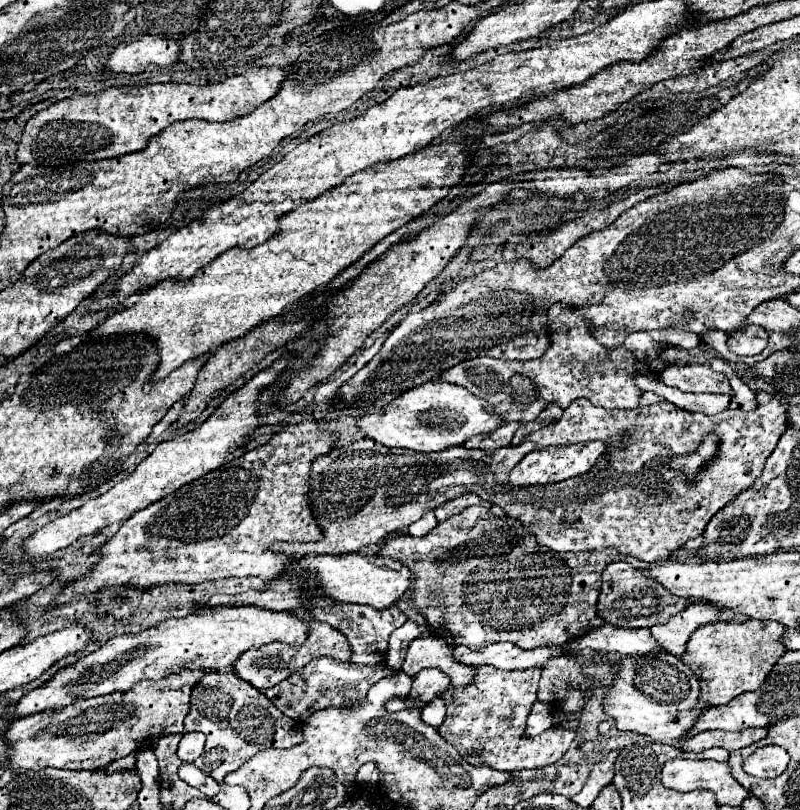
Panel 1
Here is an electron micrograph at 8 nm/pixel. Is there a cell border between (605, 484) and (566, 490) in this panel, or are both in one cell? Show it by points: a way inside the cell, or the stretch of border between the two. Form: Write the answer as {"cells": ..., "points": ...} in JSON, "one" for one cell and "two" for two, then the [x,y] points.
{"cells":"one","points":[[586,491]]}

